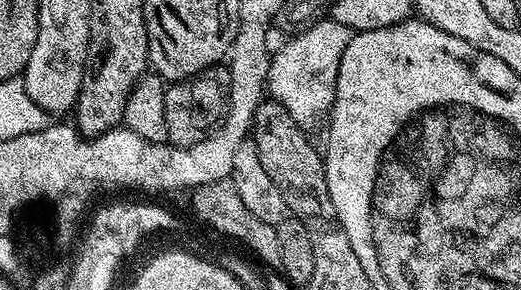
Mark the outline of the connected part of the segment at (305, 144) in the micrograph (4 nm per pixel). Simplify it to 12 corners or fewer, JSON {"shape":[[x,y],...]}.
{"shape":[[263,99],[252,140],[293,216],[330,217],[323,154]]}

